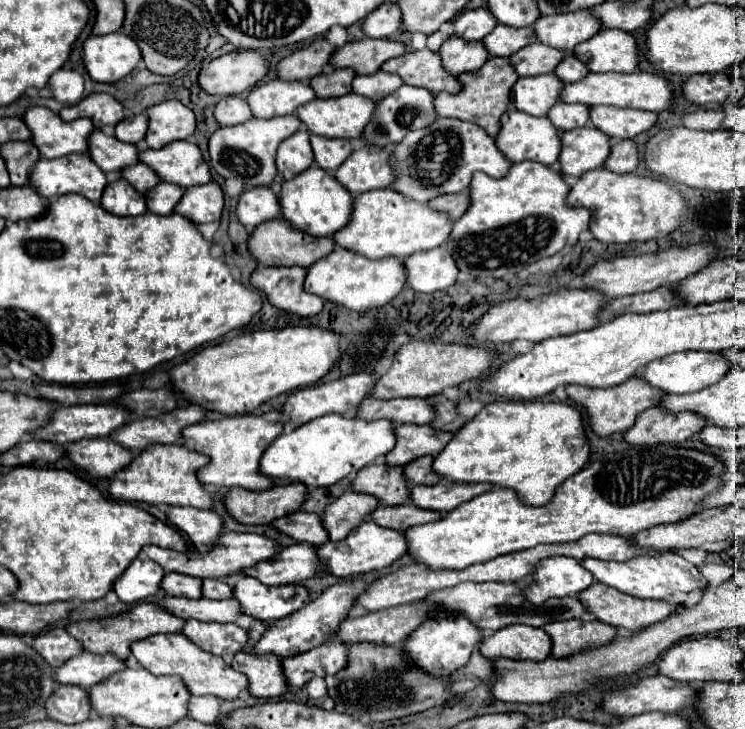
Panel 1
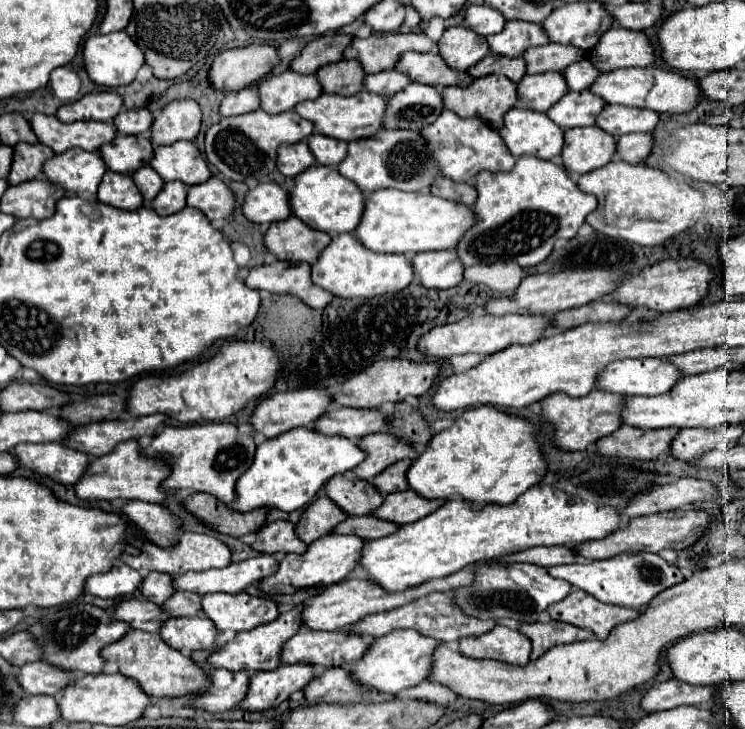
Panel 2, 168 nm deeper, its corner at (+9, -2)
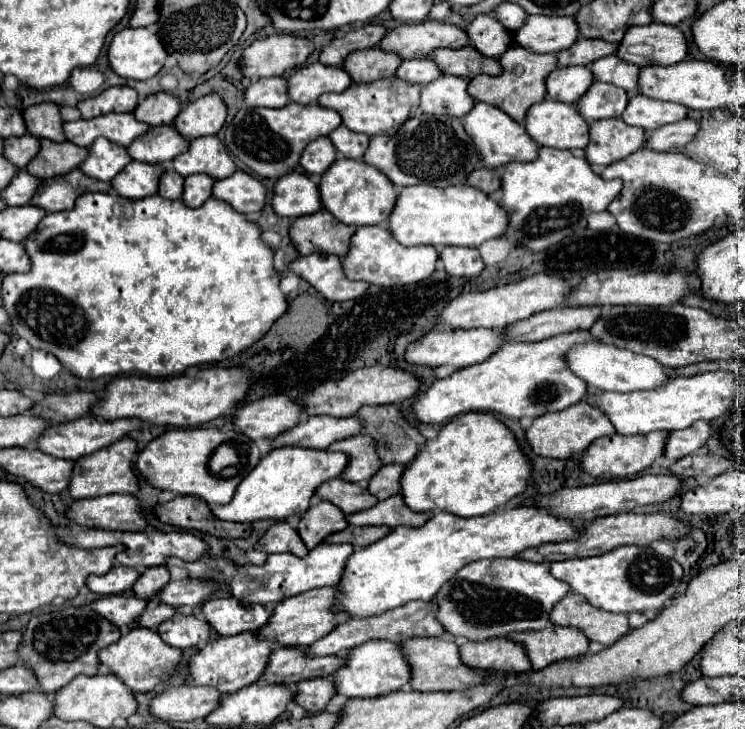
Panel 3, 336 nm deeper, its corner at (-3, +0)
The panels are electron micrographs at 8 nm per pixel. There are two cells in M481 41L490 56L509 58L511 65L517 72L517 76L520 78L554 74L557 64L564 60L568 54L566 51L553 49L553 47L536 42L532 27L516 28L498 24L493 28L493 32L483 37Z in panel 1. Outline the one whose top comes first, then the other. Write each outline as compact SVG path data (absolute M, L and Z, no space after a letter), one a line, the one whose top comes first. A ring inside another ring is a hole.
M498 24L481 41L490 56L509 58L526 45L536 42L536 38L532 27L516 28Z
M530 43L513 53L509 61L517 76L536 77L537 75L554 74L557 64L567 56L568 52L553 49L542 43Z

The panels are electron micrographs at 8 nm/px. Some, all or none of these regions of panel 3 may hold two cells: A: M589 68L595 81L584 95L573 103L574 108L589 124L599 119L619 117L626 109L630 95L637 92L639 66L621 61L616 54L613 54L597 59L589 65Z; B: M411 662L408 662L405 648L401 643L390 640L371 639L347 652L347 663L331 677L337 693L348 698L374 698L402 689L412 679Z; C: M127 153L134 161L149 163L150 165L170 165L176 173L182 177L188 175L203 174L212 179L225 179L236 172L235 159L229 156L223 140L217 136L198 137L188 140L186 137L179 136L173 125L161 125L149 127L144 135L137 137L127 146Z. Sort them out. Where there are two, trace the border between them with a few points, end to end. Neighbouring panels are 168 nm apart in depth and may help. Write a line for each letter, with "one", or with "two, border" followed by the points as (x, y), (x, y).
A: two, border (595, 81), (599, 80), (615, 84), (630, 94)
B: one
C: two, border (190, 140), (187, 148), (170, 164)

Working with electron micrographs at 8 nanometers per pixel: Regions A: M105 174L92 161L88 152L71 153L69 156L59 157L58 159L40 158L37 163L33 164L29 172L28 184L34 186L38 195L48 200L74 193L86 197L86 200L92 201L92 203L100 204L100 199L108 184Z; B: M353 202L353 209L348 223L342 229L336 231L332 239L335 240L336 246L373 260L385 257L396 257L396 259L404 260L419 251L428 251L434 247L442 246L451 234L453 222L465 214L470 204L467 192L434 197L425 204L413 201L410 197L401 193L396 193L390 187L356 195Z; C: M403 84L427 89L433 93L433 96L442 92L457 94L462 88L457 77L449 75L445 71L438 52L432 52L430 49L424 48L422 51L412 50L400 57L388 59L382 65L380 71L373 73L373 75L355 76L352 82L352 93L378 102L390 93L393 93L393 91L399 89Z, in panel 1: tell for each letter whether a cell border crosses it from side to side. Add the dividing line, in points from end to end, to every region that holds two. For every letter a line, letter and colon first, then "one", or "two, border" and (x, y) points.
A: one
B: two, border (425, 204), (434, 210), (442, 212), (452, 222)
C: two, border (380, 70), (396, 74), (404, 83)

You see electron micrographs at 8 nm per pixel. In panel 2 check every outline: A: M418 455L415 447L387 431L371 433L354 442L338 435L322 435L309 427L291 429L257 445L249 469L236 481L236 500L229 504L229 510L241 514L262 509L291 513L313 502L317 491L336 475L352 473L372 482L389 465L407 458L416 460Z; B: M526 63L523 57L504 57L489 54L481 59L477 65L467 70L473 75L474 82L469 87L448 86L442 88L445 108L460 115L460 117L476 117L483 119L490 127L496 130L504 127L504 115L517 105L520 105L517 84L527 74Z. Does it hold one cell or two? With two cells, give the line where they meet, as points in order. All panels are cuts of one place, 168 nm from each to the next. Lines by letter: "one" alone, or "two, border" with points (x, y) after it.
A: two, border (357, 442), (364, 453), (364, 458), (352, 472)
B: one

